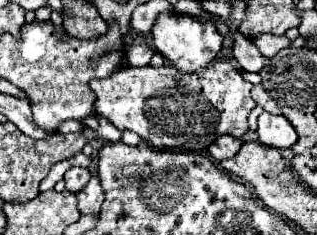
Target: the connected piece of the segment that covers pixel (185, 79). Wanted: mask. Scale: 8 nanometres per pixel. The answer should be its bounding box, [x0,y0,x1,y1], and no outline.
[91,60,255,152]

